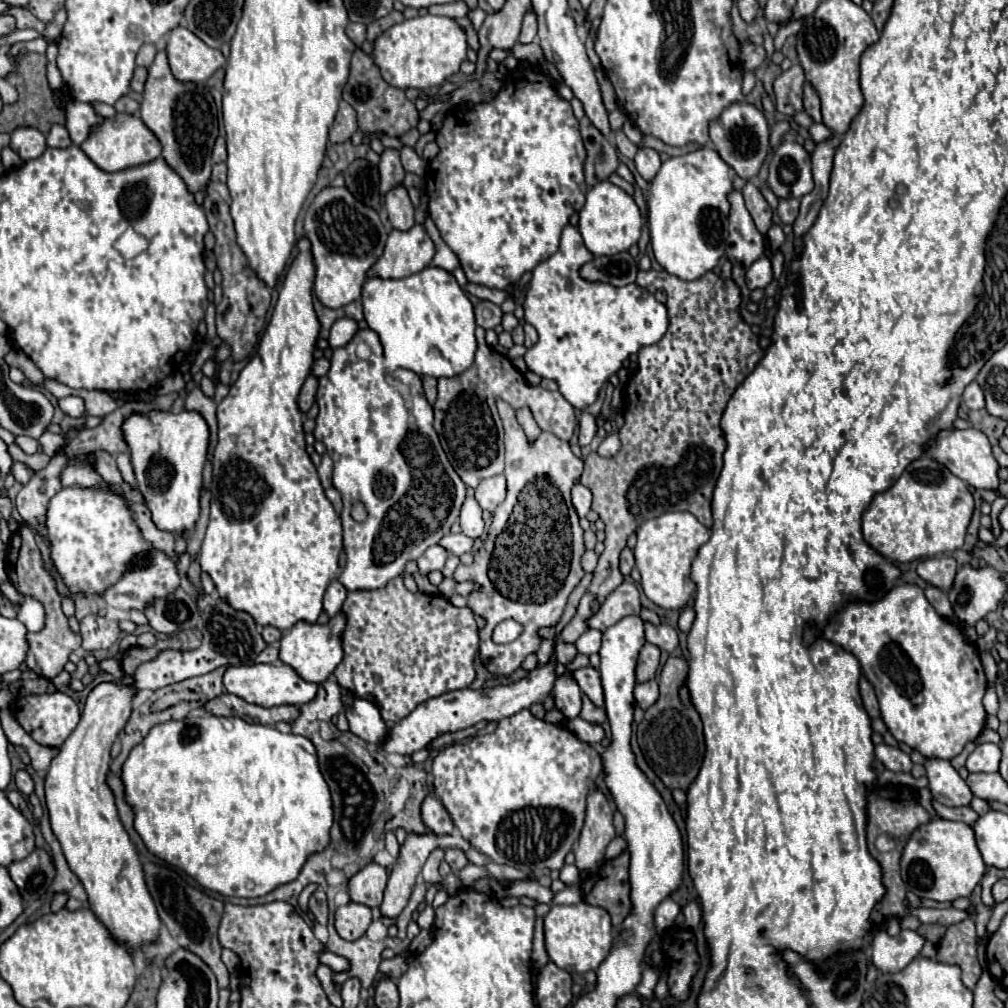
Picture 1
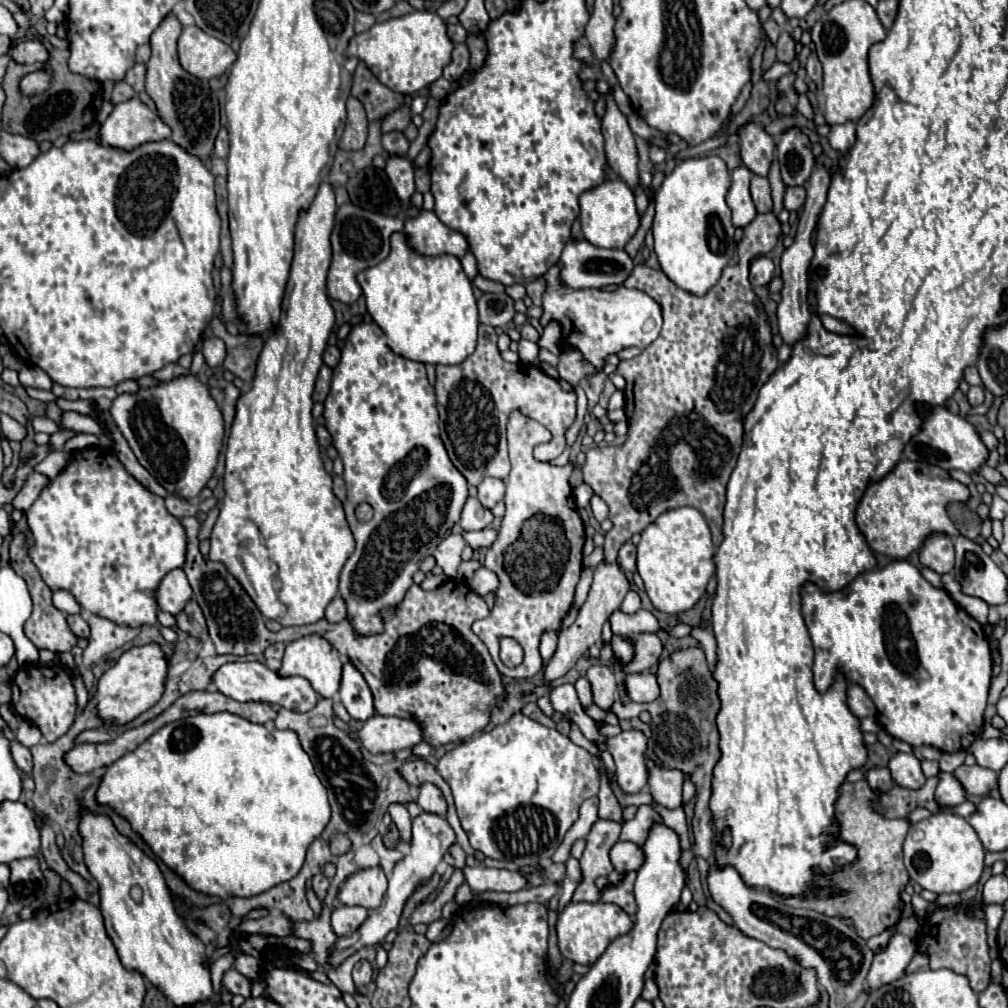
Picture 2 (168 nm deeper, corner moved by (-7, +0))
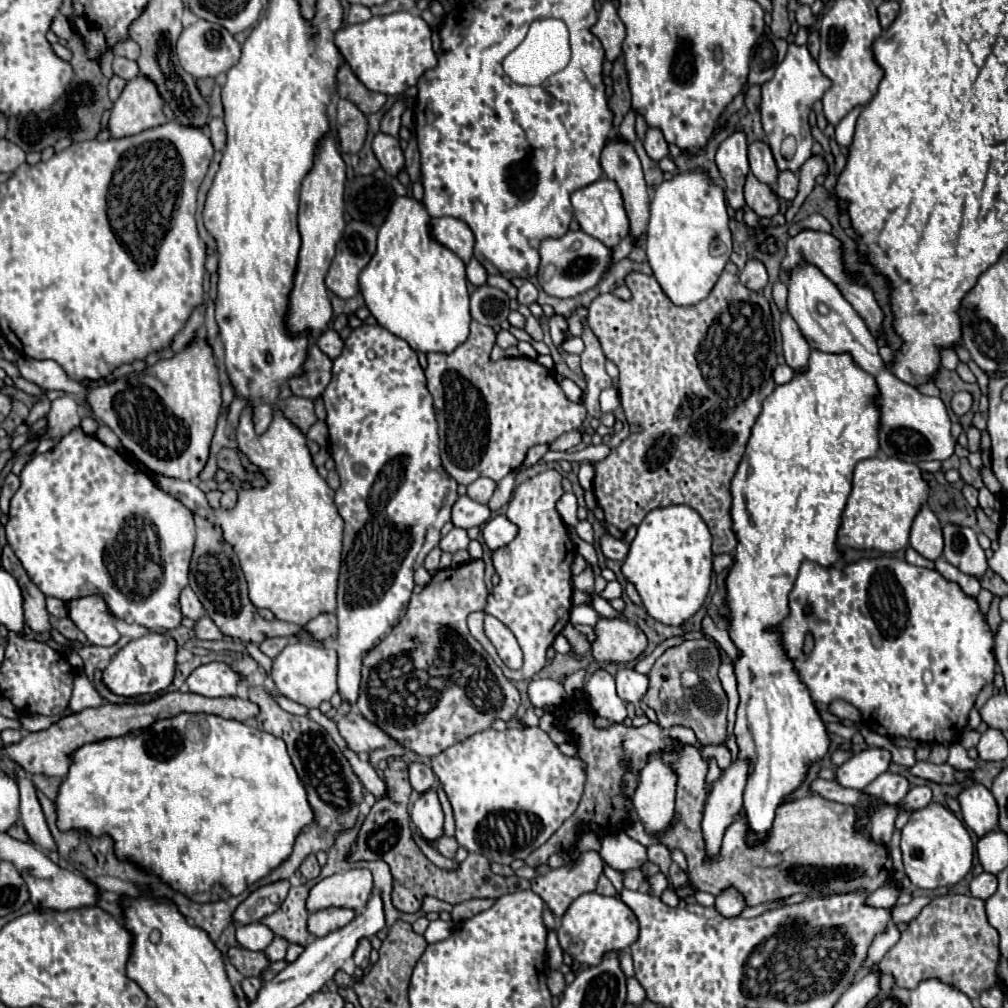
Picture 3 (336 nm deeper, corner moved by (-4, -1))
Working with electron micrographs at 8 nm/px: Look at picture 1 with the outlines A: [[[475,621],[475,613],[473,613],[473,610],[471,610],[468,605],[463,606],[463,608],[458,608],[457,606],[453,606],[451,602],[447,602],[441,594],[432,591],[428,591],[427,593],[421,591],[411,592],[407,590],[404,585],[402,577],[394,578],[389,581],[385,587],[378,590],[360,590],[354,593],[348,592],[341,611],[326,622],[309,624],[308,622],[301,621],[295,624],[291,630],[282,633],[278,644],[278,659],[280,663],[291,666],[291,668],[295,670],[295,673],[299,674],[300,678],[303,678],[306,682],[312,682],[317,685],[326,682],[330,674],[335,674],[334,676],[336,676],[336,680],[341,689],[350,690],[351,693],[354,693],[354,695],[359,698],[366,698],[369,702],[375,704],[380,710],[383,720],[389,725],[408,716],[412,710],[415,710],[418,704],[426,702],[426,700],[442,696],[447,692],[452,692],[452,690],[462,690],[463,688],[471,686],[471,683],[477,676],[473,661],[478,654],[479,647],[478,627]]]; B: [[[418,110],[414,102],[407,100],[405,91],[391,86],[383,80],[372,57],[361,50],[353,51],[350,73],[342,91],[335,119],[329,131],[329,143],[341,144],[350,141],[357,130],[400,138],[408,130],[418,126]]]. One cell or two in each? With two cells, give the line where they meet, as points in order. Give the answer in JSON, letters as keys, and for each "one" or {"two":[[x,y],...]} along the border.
{"A":{"two":[[341,610],[345,618],[339,635],[342,657],[334,667],[334,673]]},"B":{"two":[[342,99],[350,105],[357,115],[357,127],[359,129]]}}

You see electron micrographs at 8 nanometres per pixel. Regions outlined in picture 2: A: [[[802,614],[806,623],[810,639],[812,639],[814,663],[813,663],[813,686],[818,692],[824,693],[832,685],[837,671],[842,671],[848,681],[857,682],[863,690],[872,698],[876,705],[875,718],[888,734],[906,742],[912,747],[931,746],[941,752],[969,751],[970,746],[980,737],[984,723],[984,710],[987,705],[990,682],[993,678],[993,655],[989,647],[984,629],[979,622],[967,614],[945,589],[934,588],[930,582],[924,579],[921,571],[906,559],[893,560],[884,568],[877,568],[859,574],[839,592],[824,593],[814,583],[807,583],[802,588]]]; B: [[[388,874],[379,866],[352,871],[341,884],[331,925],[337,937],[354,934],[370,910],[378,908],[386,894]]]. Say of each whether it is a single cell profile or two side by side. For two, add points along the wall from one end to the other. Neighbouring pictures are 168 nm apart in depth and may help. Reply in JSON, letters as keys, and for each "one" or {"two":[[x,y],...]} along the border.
{"A":"one","B":{"two":[[337,903],[362,905],[368,911]]}}

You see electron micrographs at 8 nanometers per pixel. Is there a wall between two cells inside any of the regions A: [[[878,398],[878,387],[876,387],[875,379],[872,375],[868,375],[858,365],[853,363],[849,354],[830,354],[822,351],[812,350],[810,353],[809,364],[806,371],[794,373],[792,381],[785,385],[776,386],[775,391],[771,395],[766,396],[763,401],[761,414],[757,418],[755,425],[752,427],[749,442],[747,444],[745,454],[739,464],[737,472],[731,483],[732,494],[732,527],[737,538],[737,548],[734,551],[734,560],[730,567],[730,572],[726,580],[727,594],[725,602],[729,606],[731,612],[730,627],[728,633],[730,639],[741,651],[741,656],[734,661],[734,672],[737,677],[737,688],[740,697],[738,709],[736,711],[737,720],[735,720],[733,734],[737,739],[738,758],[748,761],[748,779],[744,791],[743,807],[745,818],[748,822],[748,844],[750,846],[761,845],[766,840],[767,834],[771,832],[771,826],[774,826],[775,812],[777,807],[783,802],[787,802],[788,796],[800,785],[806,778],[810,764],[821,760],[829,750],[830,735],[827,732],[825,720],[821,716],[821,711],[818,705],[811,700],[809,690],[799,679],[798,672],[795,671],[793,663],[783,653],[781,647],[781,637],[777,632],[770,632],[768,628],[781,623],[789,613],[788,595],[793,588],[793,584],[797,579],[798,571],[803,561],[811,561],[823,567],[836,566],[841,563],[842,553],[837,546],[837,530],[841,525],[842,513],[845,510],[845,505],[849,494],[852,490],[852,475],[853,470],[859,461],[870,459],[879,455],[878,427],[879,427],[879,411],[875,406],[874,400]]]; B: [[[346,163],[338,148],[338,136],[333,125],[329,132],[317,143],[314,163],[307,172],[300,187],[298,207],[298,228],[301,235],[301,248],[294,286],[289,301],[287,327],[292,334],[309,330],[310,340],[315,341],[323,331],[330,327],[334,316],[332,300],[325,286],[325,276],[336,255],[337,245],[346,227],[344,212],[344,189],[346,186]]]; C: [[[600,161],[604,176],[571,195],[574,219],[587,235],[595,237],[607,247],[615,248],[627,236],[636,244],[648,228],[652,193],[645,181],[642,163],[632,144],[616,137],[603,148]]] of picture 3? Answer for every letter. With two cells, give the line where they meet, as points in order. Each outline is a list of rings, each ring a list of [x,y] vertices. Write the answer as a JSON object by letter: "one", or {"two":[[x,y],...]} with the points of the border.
{"A":"one","B":"one","C":{"two":[[604,176],[610,178],[618,186],[624,211],[628,219],[628,235]]}}

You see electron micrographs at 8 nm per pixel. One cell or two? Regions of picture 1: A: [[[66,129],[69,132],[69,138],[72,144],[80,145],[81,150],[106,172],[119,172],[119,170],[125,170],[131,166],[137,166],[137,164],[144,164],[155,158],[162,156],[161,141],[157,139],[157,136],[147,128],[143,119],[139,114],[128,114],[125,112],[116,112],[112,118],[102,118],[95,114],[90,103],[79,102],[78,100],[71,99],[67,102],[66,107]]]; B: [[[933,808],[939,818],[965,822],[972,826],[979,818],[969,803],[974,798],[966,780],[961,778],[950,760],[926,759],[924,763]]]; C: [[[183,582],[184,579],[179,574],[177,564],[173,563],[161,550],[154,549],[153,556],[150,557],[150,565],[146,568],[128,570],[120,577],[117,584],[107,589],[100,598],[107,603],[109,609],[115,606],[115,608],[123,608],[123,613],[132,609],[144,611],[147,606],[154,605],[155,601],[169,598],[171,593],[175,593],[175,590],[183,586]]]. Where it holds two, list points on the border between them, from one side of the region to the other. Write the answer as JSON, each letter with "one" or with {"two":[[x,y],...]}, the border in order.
{"A":{"two":[[104,119],[94,125],[88,131],[85,139],[79,144]]},"B":{"two":[[933,799],[949,806],[968,806]]},"C":"one"}

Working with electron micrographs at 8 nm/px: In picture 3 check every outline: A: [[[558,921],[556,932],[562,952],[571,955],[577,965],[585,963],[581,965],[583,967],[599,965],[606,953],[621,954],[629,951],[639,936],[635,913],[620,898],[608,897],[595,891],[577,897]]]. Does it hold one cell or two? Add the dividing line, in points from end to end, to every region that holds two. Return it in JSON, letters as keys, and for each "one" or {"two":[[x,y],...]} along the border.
{"A":"one"}

